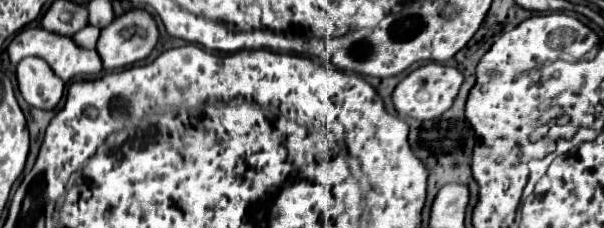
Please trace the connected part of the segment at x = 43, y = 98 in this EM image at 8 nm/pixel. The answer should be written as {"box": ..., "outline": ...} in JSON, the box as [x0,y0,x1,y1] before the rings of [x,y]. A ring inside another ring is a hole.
{"box":[17,57,63,111],"outline":[[[29,57],[17,65],[17,85],[31,107],[45,111],[55,109],[63,95],[63,81],[39,57]]]}

